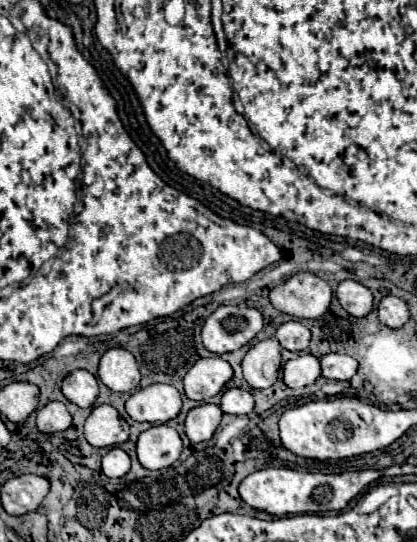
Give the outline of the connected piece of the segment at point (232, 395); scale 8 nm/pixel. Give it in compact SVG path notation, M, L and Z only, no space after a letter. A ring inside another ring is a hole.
M230 388L222 394L222 404L220 404L222 412L226 414L250 414L254 410L254 398L250 392L240 390L240 388Z

